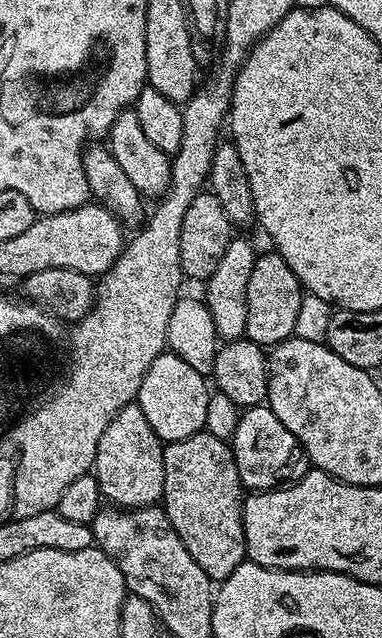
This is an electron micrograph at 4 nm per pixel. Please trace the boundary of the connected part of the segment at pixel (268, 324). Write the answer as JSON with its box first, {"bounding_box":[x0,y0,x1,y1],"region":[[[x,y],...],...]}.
{"bounding_box":[245,252,303,348],"region":[[[276,252],[259,253],[254,259],[252,276],[248,276],[248,320],[245,337],[263,348],[273,348],[285,338],[293,335],[296,328],[296,315],[300,313],[300,300],[303,296],[302,285],[288,268],[288,264]]]}

